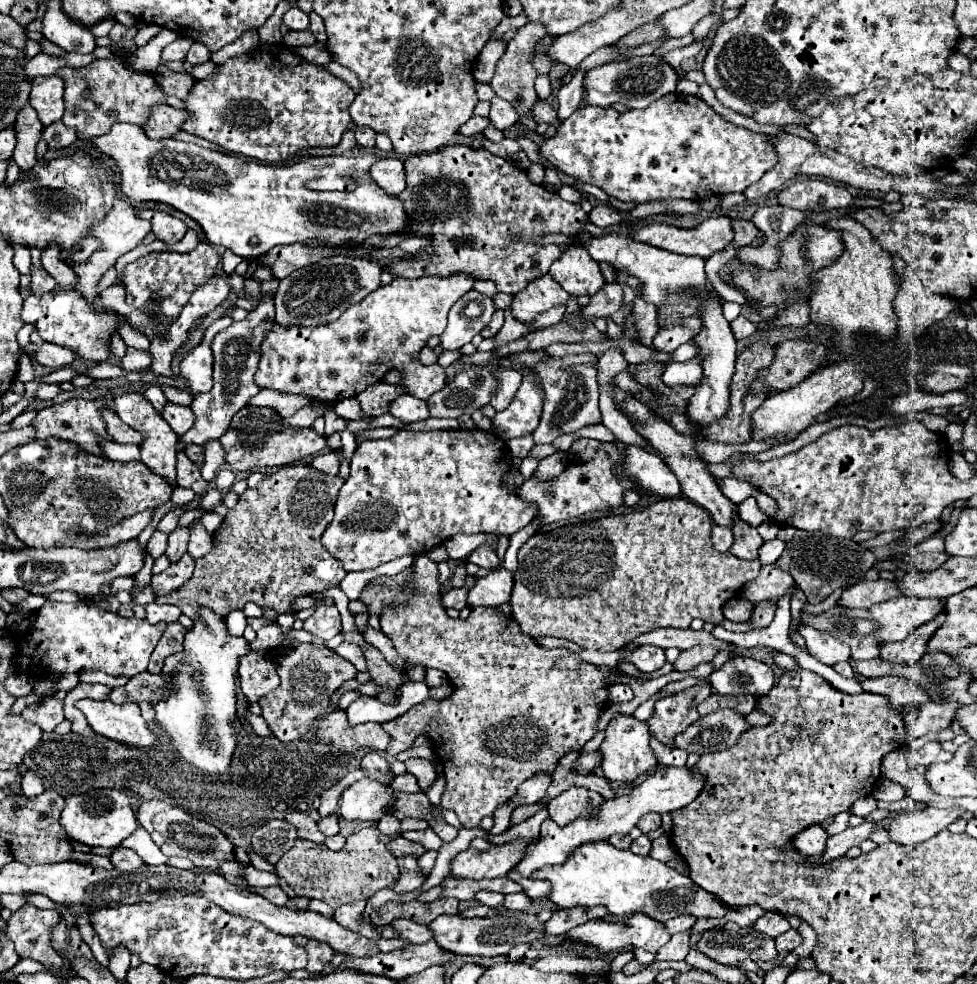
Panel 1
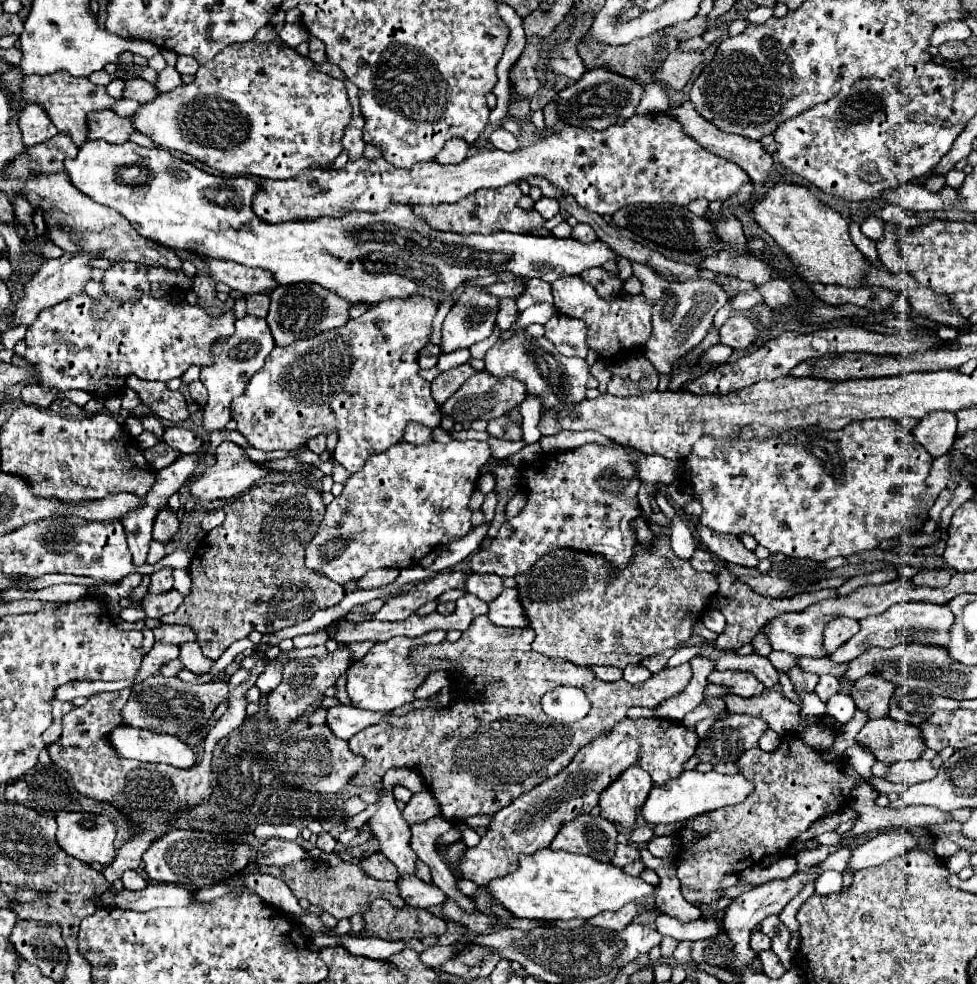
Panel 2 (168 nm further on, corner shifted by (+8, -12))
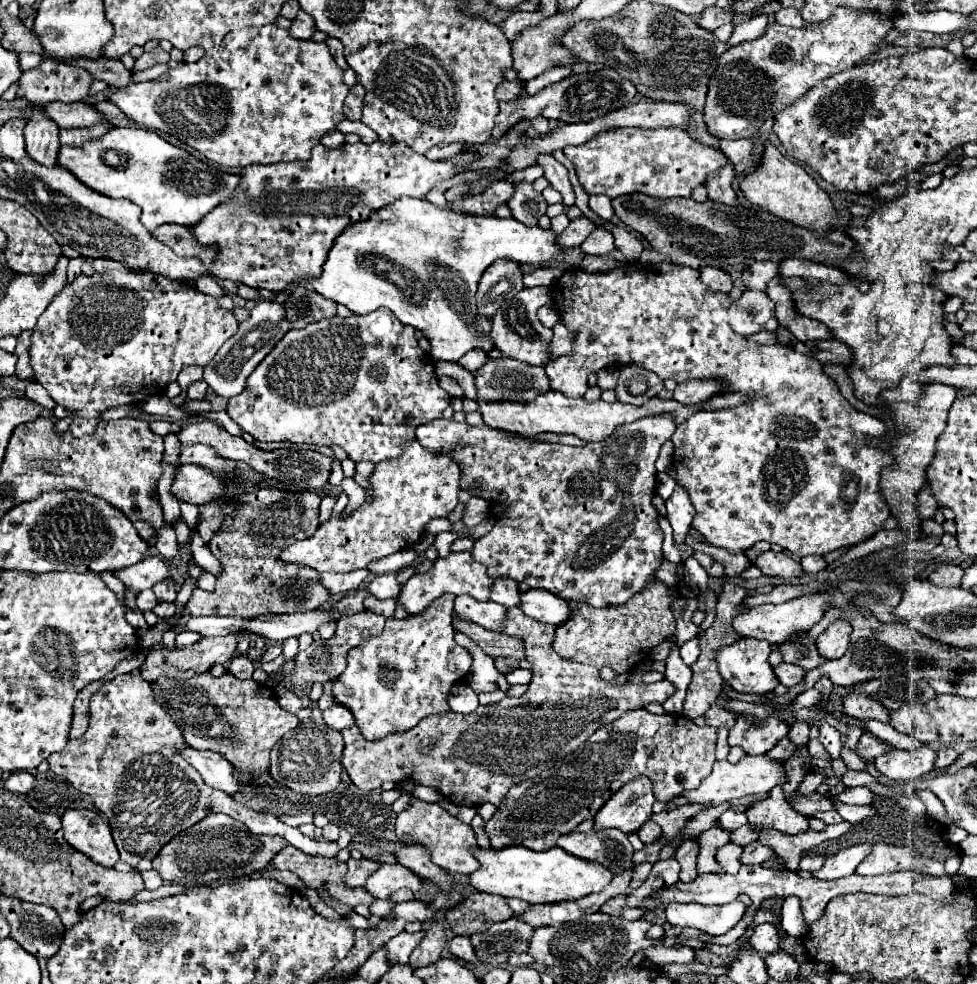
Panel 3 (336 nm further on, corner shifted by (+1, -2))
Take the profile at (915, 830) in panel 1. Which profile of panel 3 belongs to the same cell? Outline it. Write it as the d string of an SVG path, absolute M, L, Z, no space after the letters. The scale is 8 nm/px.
M856 844L846 850L840 850L834 856L828 856L824 866L820 870L812 872L812 876L818 880L836 880L836 878L854 874L858 864L864 860L864 854L868 854L868 850L870 850L868 846L870 844Z

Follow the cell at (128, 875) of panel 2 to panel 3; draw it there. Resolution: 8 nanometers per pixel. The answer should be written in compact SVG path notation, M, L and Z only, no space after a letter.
M146 870L142 872L142 878L144 878L144 886L146 890L156 890L164 884L164 880L160 878L160 874L156 874L156 870Z

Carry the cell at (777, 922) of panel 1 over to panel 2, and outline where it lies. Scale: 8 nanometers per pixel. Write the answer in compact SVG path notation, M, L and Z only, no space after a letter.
M757 930L757 932L753 932L753 936L751 936L751 948L753 948L755 952L769 950L769 948L771 948L771 938L769 938L767 934L763 934L761 930Z

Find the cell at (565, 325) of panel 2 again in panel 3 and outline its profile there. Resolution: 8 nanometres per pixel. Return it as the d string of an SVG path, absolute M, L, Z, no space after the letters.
M558 322L554 326L554 336L552 336L552 342L548 344L548 354L552 354L552 358L558 358L558 356L564 356L572 350L572 332L568 332L568 328Z

